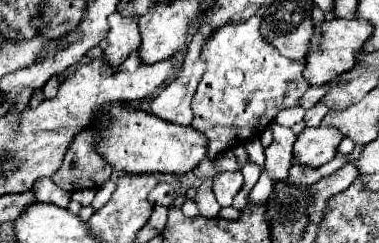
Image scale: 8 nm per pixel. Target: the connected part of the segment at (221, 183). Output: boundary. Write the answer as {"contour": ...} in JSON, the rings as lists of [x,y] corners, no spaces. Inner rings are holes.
{"contour":[[[221,172],[213,184],[213,192],[215,192],[217,202],[221,206],[231,206],[233,196],[241,190],[241,186],[243,186],[241,172]]]}

